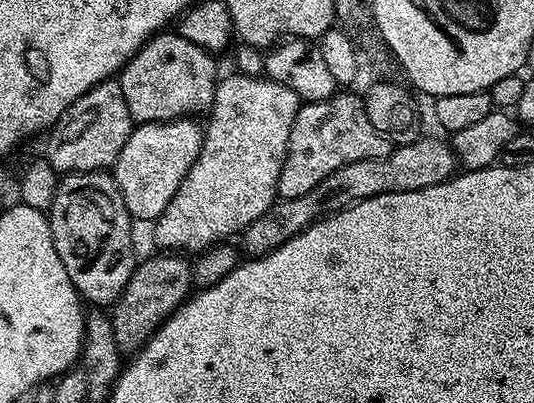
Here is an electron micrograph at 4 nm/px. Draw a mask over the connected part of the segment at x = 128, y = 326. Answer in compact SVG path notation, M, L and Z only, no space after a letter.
M174 252L158 254L143 263L141 261L135 267L133 276L129 278L129 282L125 286L125 292L113 305L110 314L113 338L116 340L119 353L124 356L138 353L191 293L193 287L191 261Z

